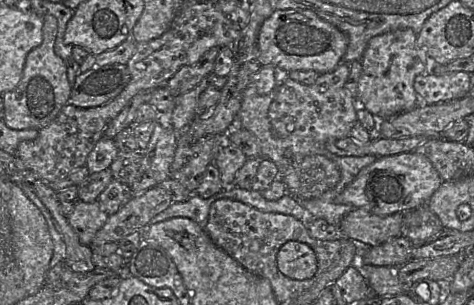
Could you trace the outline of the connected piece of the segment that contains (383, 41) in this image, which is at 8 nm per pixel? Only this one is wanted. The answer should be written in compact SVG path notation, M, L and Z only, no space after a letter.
M411 28L398 29L370 39L361 58L357 101L380 119L387 119L420 105L414 83L418 75L430 69L430 57L418 45L418 35Z

